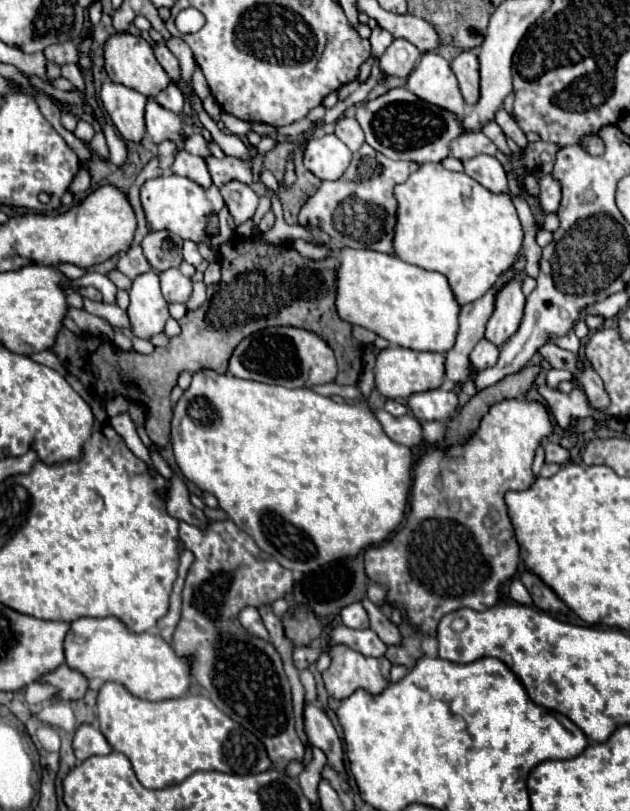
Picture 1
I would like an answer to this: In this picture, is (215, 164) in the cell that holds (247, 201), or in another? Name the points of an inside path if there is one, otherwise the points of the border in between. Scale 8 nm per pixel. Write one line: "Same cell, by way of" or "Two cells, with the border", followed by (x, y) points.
Two cells, with the border (220, 188), (223, 185), (229, 183), (229, 181), (237, 180), (241, 183), (246, 183), (247, 185), (250, 185), (257, 192), (257, 195), (260, 198)

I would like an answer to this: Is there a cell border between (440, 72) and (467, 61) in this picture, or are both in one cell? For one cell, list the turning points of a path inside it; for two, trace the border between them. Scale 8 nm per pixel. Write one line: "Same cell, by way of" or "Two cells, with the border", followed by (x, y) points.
Two cells, with the border (450, 61), (451, 69), (453, 70), (455, 77), (457, 77), (460, 92), (463, 96), (463, 99), (466, 101), (467, 107)

